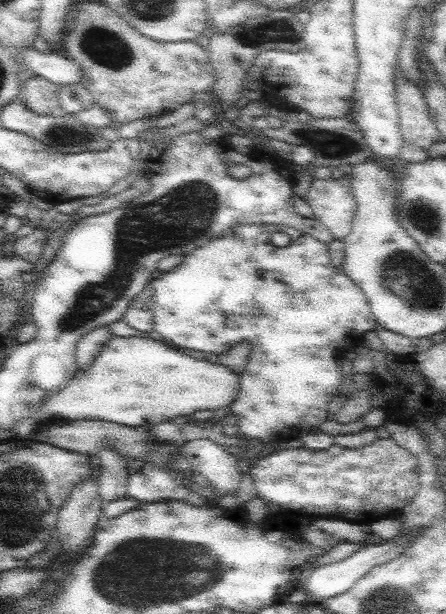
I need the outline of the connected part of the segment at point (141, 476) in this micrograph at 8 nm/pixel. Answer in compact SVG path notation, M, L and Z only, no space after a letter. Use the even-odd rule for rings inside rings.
M145 463L136 473L128 477L128 497L139 502L162 502L177 500L192 502L196 506L207 503L207 499L198 493L186 489L168 473L168 469Z

